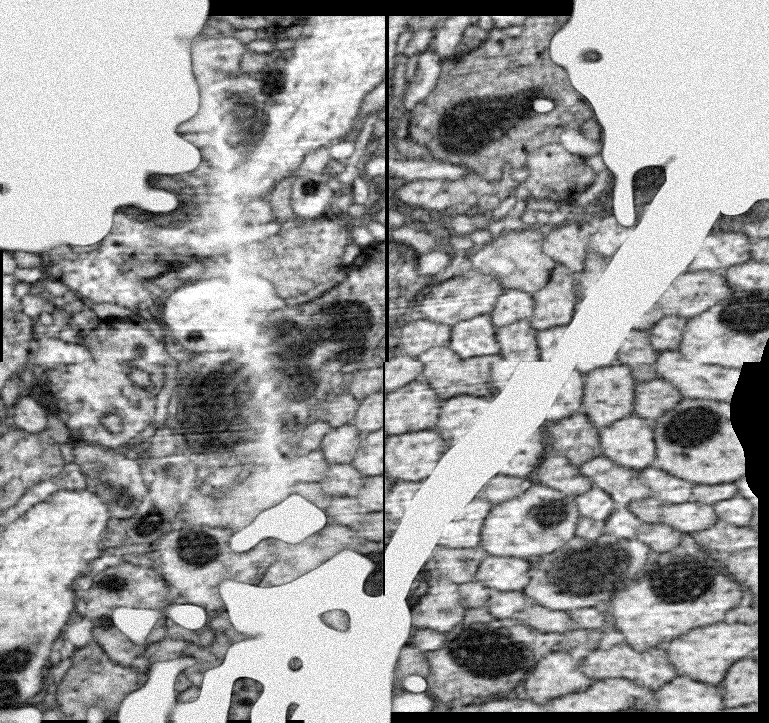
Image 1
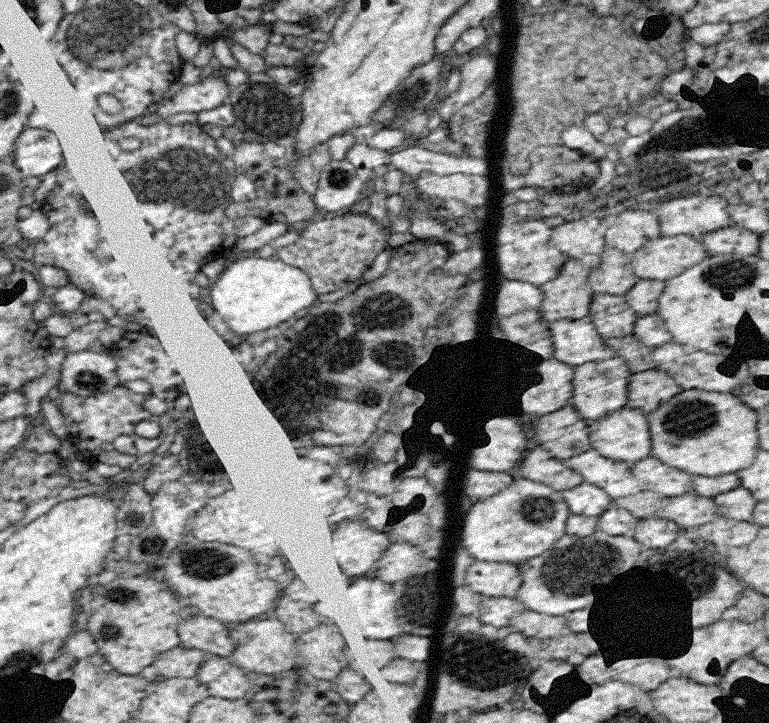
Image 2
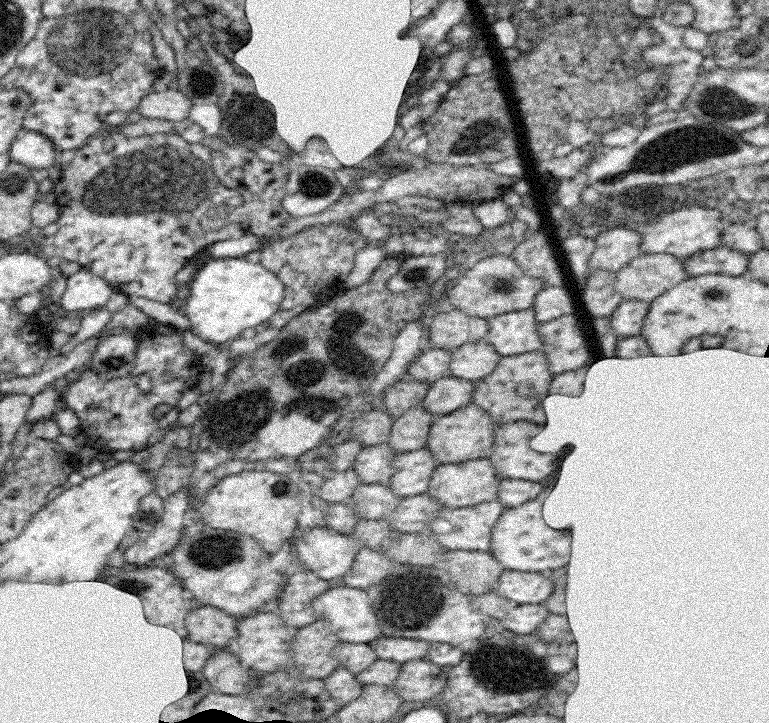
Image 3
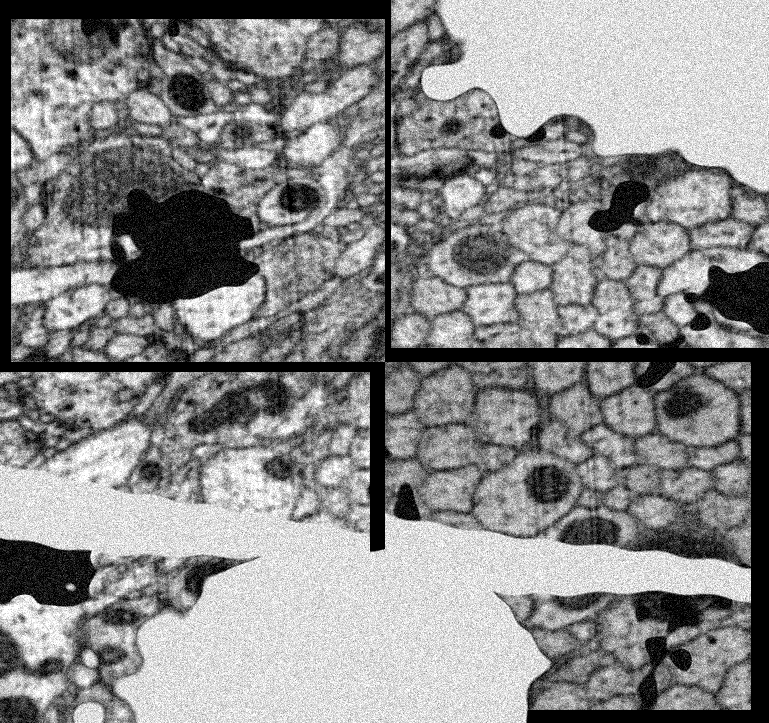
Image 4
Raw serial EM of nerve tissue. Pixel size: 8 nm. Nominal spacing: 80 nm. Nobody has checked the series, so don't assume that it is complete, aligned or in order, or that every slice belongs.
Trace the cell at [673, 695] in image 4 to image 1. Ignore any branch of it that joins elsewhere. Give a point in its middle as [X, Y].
[686, 700]

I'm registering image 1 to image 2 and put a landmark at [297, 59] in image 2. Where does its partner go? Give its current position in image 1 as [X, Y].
[267, 69]

